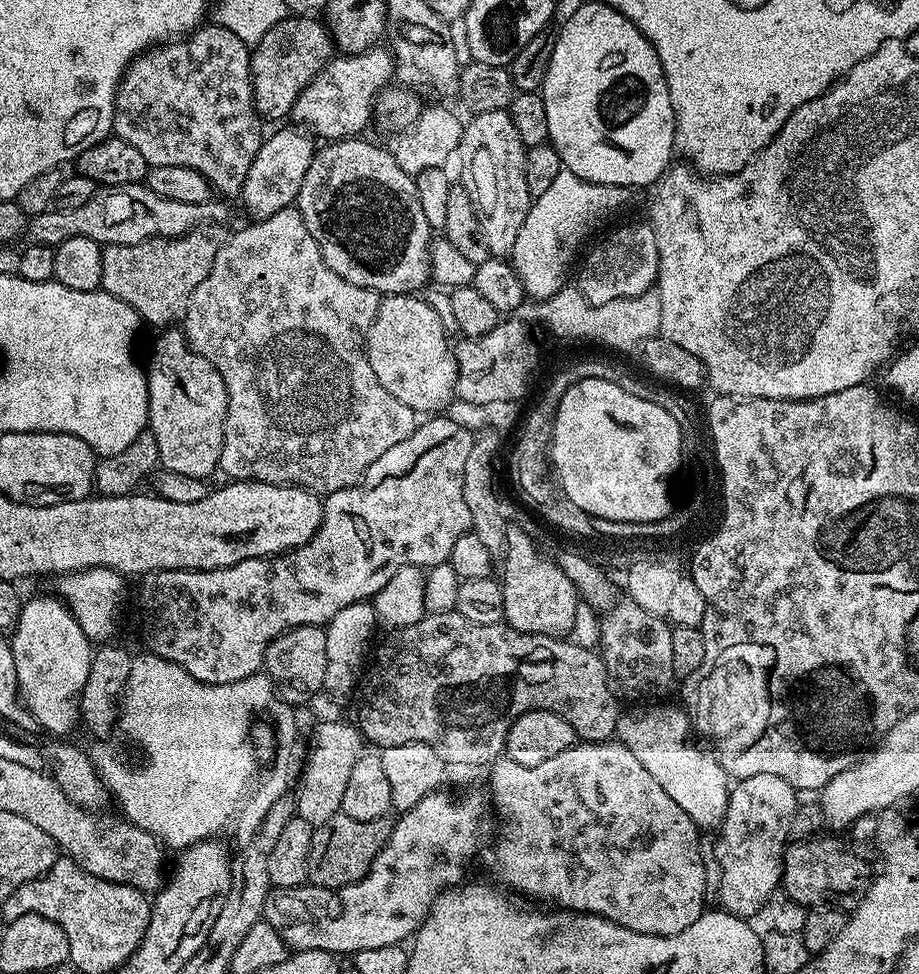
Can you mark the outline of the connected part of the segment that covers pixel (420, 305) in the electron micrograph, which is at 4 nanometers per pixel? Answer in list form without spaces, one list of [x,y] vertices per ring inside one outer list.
[[[416,294],[385,295],[374,322],[368,327],[364,346],[378,382],[417,414],[440,414],[456,395],[456,354],[444,333],[445,321],[434,314],[427,299]]]

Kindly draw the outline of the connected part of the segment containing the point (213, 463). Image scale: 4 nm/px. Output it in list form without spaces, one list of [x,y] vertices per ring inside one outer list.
[[[168,326],[163,329],[164,332],[152,344],[152,361],[146,364],[146,375],[148,377],[148,426],[147,431],[154,434],[154,438],[158,442],[158,454],[160,455],[160,464],[165,469],[174,474],[186,474],[187,477],[202,479],[207,481],[209,475],[214,473],[220,467],[220,455],[222,454],[222,446],[224,445],[224,419],[226,418],[226,410],[228,409],[228,395],[226,394],[226,382],[222,382],[222,374],[218,374],[218,370],[206,358],[202,358],[202,354],[198,354],[188,345],[183,331],[176,326]]]

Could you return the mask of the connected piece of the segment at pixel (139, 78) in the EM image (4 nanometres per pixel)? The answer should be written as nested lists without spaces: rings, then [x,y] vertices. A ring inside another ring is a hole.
[[[208,23],[183,38],[149,48],[129,64],[116,88],[112,132],[135,146],[149,166],[186,166],[198,170],[217,193],[225,192],[220,194],[228,197],[244,191],[250,162],[254,162],[260,149],[262,120],[252,97],[249,45],[220,24]]]

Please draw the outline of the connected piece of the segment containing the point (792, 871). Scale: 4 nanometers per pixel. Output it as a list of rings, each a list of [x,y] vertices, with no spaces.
[[[821,834],[810,840],[796,840],[789,843],[784,850],[784,874],[782,888],[787,896],[794,902],[803,904],[805,909],[813,908],[839,908],[841,910],[855,909],[860,899],[868,892],[870,875],[868,876],[869,861],[858,858],[847,843],[844,844],[832,834]]]

